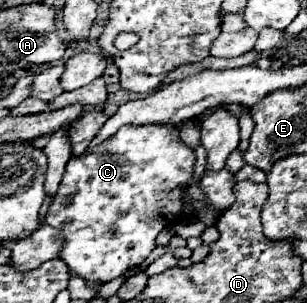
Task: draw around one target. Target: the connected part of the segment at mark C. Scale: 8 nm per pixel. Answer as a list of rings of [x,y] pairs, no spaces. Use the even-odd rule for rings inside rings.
[[[149,124],[149,126],[121,126],[115,136],[107,138],[107,142],[101,142],[99,146],[95,146],[93,150],[87,150],[85,154],[71,156],[71,160],[67,162],[63,180],[59,184],[59,190],[57,190],[57,194],[55,194],[55,198],[53,198],[53,202],[51,202],[49,210],[47,210],[47,216],[43,220],[45,224],[49,224],[53,228],[59,228],[65,234],[65,244],[61,248],[61,252],[59,252],[59,258],[69,266],[69,272],[73,276],[79,276],[79,278],[87,280],[87,282],[101,282],[101,284],[105,284],[105,282],[111,282],[113,278],[121,276],[129,268],[139,266],[151,254],[151,250],[155,248],[155,238],[159,236],[159,232],[163,228],[167,228],[167,224],[173,218],[177,218],[177,214],[181,210],[177,206],[183,206],[183,210],[185,210],[185,204],[189,200],[187,188],[189,188],[191,180],[193,180],[193,168],[195,168],[195,152],[193,152],[193,148],[189,148],[187,144],[183,144],[183,140],[179,138],[179,128],[177,126],[159,126],[159,124]]]

